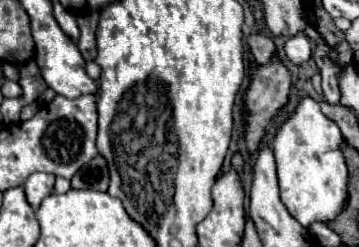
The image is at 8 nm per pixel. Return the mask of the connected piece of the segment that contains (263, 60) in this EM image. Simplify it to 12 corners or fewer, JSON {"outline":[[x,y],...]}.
{"outline":[[264,33],[248,37],[258,65],[270,63],[276,53],[274,41]]}

